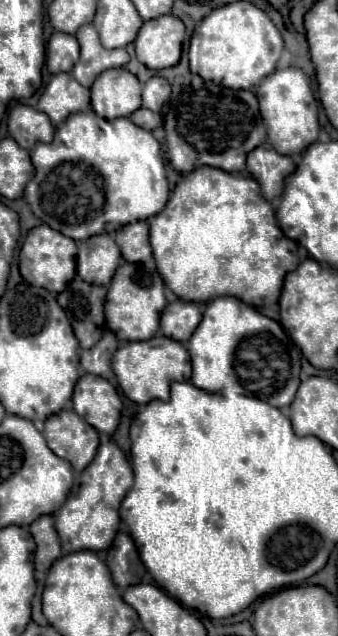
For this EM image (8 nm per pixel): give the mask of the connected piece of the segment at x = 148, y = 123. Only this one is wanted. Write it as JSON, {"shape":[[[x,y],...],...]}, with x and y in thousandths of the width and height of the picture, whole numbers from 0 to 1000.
{"shape":[[[411,170],[411,173],[399,173],[399,176],[388,179],[388,189],[393,189],[405,198],[429,201],[429,204],[453,204],[453,201],[464,201],[464,198],[482,195],[476,182],[470,182],[464,176],[435,173],[435,170]]]}

